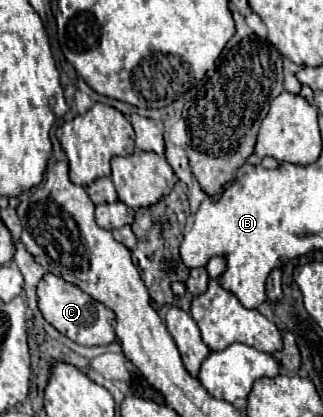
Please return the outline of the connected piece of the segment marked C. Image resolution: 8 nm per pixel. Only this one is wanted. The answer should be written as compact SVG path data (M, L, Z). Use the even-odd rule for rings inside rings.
M46 274L40 280L40 284L38 284L38 308L40 308L42 316L60 334L68 336L70 340L74 340L82 346L100 346L100 344L110 344L116 340L114 312L60 276Z

